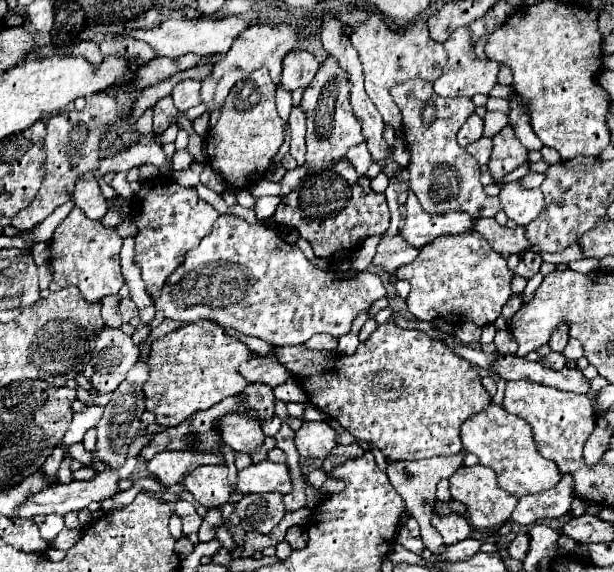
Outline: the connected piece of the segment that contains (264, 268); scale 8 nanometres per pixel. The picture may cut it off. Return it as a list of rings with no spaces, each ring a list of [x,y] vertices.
[[[220,216],[214,222],[212,232],[202,238],[198,248],[186,254],[186,262],[182,262],[172,278],[168,278],[162,288],[162,296],[154,300],[154,306],[162,310],[166,318],[182,324],[210,318],[224,328],[238,330],[246,336],[256,336],[274,346],[298,346],[318,332],[326,332],[336,338],[348,334],[354,318],[384,296],[386,290],[382,280],[374,272],[322,272],[308,262],[298,244],[284,242],[274,230],[264,228],[262,224],[250,226],[238,216]]]

